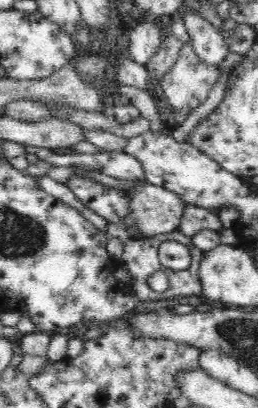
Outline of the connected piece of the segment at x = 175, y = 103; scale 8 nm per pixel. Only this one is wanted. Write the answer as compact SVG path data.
M181 42L174 65L159 83L165 103L182 110L193 110L208 97L218 81L218 71L198 62L192 42Z

